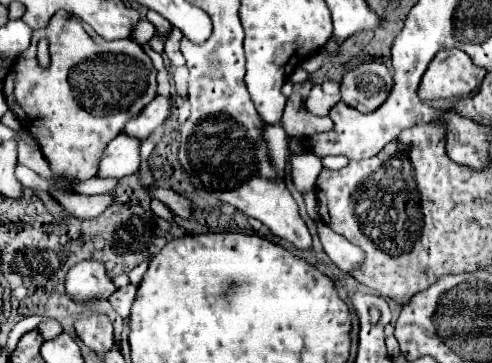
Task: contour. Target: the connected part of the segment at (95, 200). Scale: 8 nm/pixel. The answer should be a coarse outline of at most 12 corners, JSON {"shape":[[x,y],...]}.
{"shape":[[62,190],[52,196],[78,220],[98,218],[114,194],[78,196]]}

